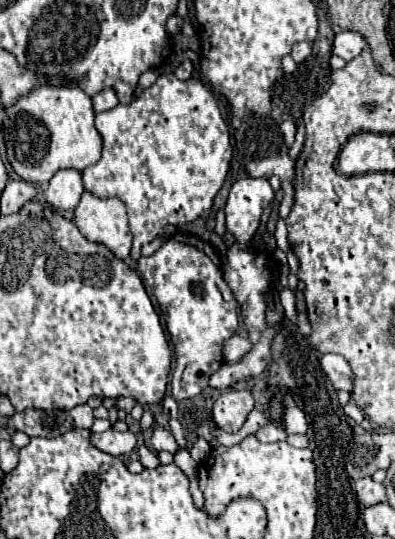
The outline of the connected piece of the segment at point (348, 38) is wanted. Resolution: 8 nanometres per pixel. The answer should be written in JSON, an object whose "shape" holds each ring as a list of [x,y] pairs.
{"shape":[[[341,31],[341,33],[335,37],[333,53],[337,53],[337,55],[339,55],[341,59],[345,59],[345,61],[351,61],[351,59],[355,59],[365,47],[367,47],[365,37],[361,37],[361,35],[355,33],[355,31]]]}

